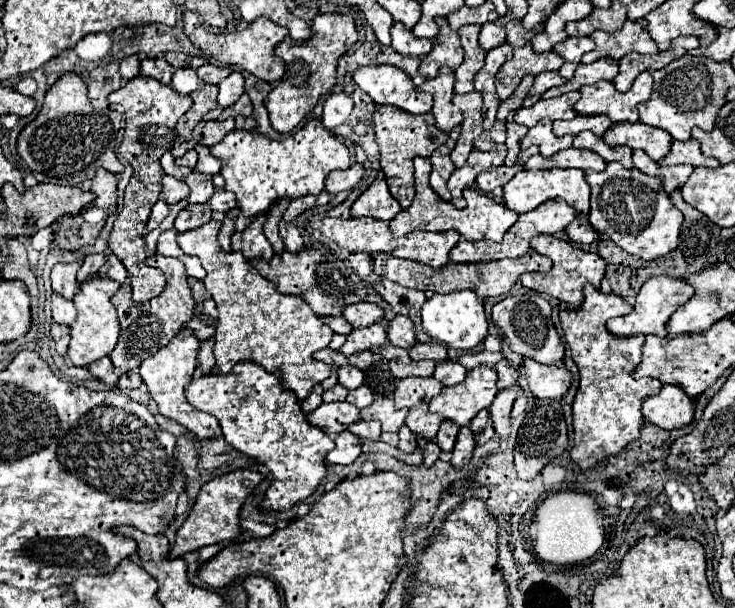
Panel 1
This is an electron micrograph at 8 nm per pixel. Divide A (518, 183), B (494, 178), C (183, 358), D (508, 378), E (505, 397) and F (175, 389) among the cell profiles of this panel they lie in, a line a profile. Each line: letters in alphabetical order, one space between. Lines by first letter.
A
B
C F
D
E

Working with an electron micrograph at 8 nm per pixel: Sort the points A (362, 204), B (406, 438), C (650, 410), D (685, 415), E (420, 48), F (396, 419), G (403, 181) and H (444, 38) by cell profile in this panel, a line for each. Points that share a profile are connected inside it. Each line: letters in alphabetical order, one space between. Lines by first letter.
A
B
C D
E
F
G
H

